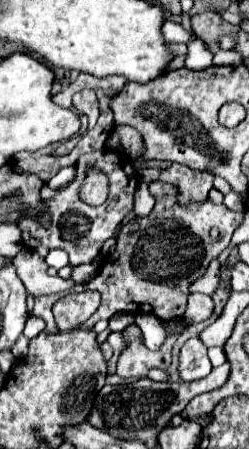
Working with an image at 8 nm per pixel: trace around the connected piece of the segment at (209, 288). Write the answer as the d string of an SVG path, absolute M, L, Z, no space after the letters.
M215 259L208 266L208 273L204 274L196 283L192 283L192 293L206 293L206 295L214 295L216 289L220 287L220 275L222 275L222 265Z

